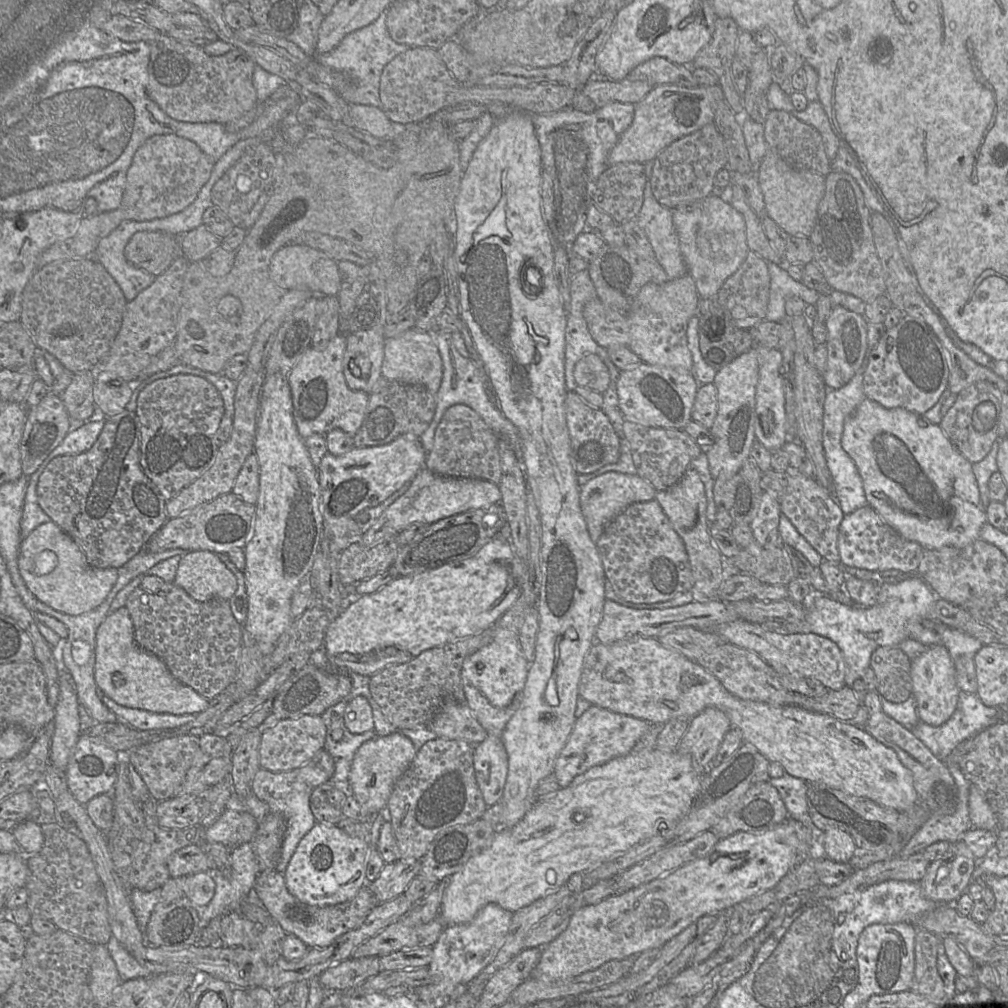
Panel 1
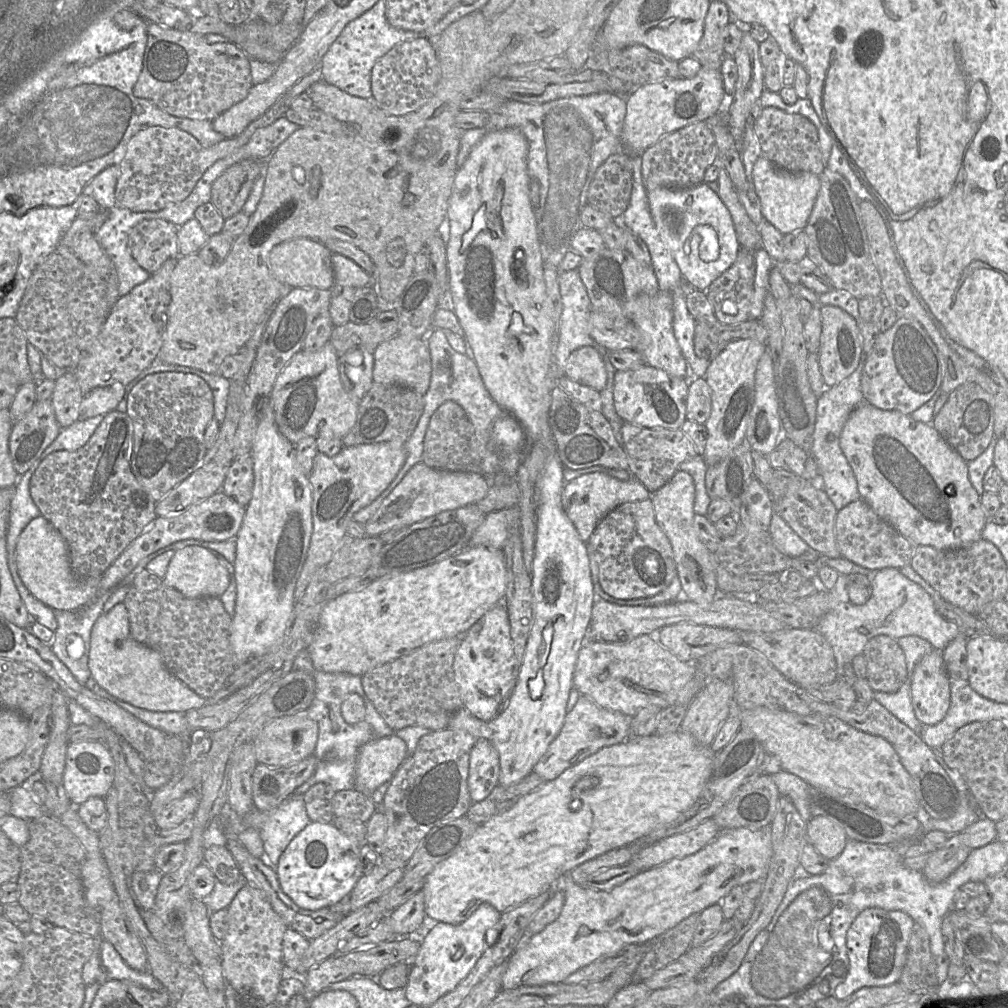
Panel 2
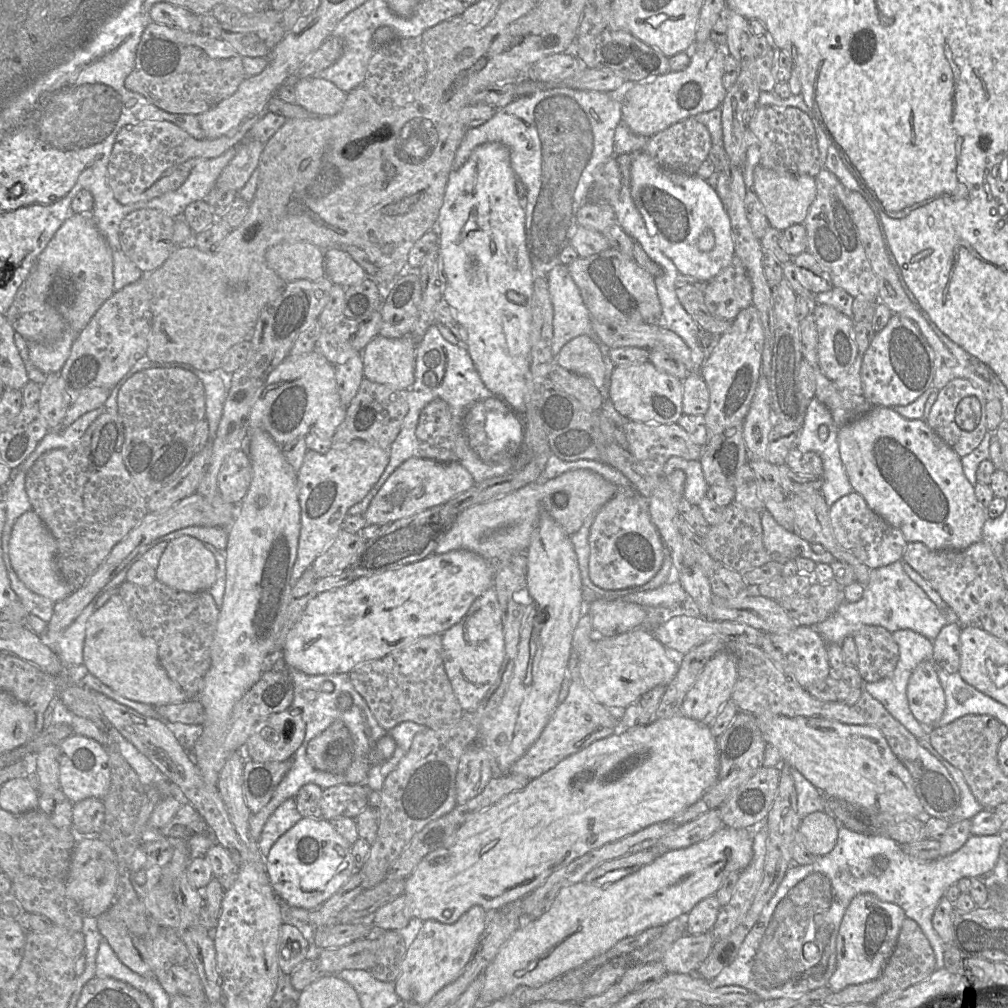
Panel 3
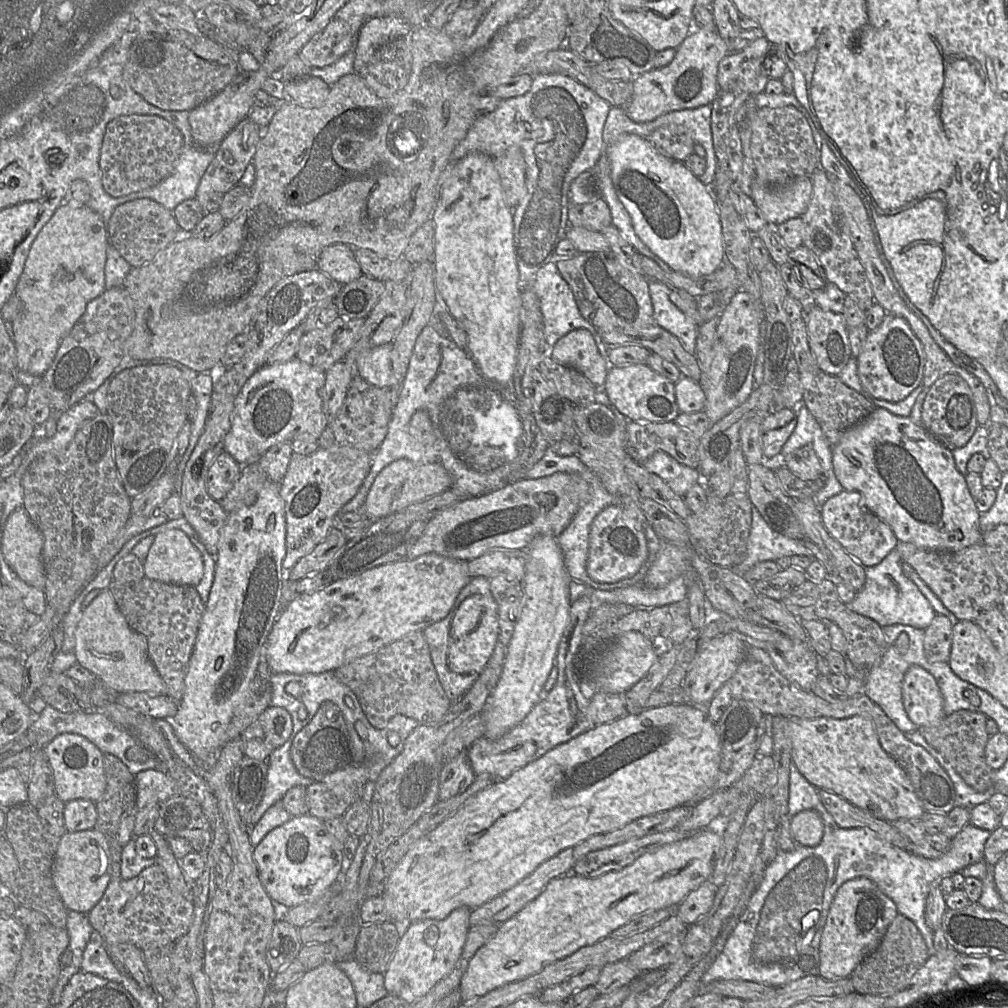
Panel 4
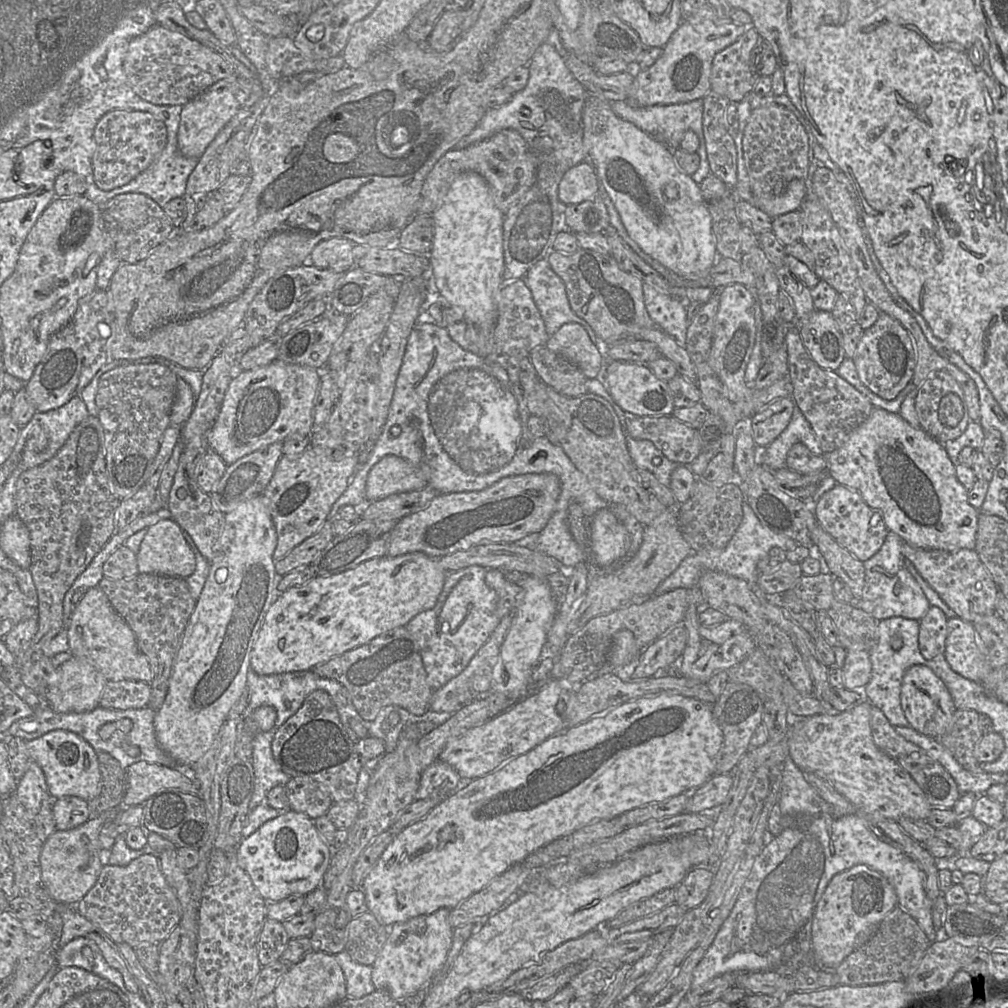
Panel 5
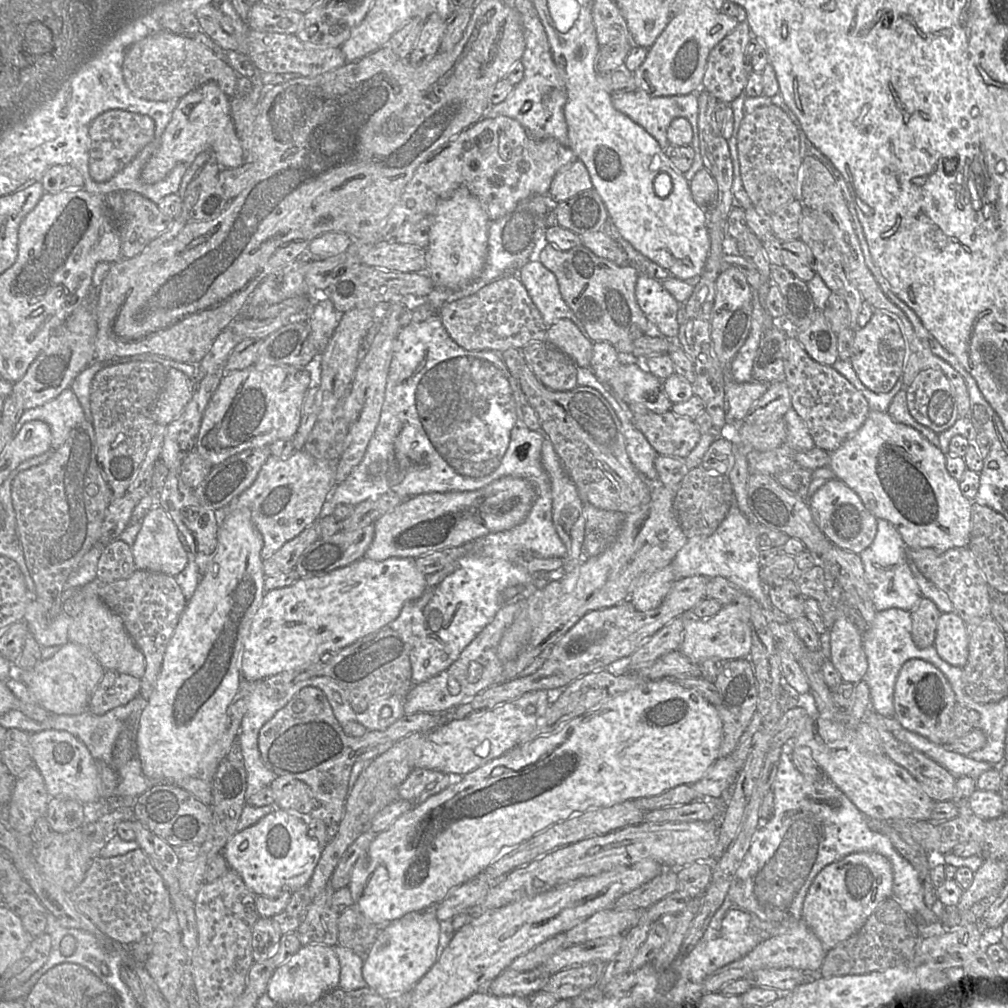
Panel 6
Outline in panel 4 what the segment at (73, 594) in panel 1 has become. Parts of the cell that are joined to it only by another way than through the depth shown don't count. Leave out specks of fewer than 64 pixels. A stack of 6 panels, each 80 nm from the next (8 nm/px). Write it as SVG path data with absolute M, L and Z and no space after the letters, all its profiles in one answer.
M23 507L7 519L1 540L5 560L27 584L43 591L45 573L42 562L43 536Z

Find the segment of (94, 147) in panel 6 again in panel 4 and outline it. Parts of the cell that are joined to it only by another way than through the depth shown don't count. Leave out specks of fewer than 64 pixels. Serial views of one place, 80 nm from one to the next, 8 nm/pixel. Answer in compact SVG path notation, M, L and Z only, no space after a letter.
M123 115L111 120L105 130L99 166L104 190L112 197L153 187L170 176L183 147L183 135L156 115Z

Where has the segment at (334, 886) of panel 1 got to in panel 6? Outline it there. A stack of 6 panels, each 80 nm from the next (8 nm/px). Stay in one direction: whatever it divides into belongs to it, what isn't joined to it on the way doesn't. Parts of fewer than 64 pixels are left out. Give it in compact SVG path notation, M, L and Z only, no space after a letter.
M276 809L256 824L237 831L222 850L228 867L241 876L255 895L274 898L282 891L293 891L309 882L323 847L309 836L302 816L308 815Z

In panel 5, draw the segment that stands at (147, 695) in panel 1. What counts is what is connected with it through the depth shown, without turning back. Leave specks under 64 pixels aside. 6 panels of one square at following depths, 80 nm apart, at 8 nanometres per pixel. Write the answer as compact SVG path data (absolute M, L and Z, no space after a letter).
M98 586L87 589L75 606L68 628L68 642L69 652L93 666L106 681L133 680L147 684L152 681L149 661L139 649L134 632Z

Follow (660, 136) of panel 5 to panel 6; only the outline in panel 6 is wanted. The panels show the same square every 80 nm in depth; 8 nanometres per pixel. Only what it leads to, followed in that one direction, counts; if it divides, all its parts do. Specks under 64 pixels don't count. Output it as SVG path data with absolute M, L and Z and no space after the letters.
M637 89L633 92L613 94L612 103L617 110L627 115L634 122L642 126L651 136L653 136L663 150L670 145L667 138L667 129L671 121L677 117L686 118L692 126L693 138L691 146L694 149L695 156L690 169L684 172L683 175L688 181L690 181L698 170L704 168L700 153L698 134L698 93L657 97L648 94L643 90Z

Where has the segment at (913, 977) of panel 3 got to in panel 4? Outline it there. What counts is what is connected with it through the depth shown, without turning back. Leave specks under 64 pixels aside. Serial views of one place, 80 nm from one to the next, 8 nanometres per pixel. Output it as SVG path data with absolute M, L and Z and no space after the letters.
M898 914L887 928L878 947L851 973L856 992L872 995L892 995L903 988L929 958L926 942L915 923Z

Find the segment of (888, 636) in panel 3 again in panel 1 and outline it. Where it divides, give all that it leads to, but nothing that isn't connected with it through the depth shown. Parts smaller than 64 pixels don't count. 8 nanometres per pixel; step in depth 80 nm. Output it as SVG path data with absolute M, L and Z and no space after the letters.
M880 646L871 655L876 692L887 701L902 703L912 696L910 659L896 646Z

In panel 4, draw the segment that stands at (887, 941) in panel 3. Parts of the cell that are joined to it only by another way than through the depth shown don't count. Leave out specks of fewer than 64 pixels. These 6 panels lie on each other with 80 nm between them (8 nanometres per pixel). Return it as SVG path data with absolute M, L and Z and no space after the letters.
M858 877L844 882L834 896L823 928L819 974L828 980L849 978L853 970L878 947L898 914L895 903L868 878Z

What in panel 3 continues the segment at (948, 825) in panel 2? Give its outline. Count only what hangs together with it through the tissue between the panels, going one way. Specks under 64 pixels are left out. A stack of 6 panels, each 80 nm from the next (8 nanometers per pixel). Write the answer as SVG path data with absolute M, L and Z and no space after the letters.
M926 734L923 738L918 738L921 746L930 752L949 772L951 777L956 782L960 791L960 803L954 814L947 818L949 822L956 822L960 820L971 820L976 814L978 814L983 807L978 803L978 801L973 796L970 788L965 782L962 773L948 763L943 757L941 757L938 752L929 743L928 735Z

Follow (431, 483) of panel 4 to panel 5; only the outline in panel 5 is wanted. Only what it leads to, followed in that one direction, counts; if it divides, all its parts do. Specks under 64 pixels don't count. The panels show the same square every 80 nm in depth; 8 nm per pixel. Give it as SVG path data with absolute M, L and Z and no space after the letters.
M388 455L370 470L366 481L366 503L392 494L422 490L427 486L424 471L407 460Z

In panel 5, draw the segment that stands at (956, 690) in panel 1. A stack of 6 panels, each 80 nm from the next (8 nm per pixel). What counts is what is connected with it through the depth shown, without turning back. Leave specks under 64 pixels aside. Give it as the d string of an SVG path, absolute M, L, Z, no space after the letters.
M911 666L904 674L901 686L901 707L909 727L936 738L947 732L955 713L953 699L943 681L927 666Z

